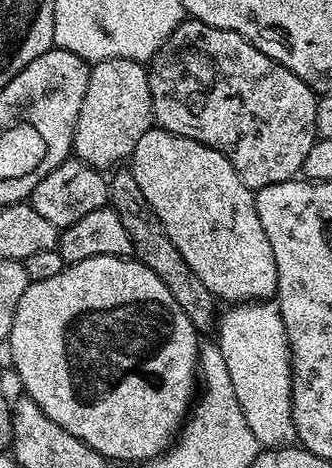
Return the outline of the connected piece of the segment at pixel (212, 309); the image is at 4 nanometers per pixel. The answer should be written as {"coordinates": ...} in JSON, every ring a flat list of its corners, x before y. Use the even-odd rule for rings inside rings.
{"coordinates":[[119,167,109,177,108,183,109,207,113,208,120,222,124,222,124,230,128,230,128,238,132,238,136,259,144,266,148,266,148,270,152,270,152,274,156,274,156,278,160,278,164,286,168,286,168,294,176,298,180,310,188,314,188,322,192,322,192,326,199,334,213,333,220,319,219,301,210,293,208,286,204,286,204,282,196,278,196,273,192,270,192,266,188,266,188,262,184,262,180,250,172,246,172,238,164,234,164,226,160,226,160,218,156,218,156,210,148,206,148,198,144,198,144,193,141,192,136,178,130,173,129,167]]}

